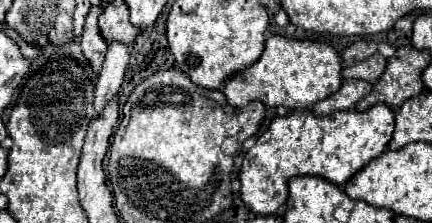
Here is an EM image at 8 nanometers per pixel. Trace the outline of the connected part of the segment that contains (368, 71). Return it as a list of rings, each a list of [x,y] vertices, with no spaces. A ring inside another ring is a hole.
[[[375,53],[365,61],[353,63],[351,67],[343,67],[343,79],[363,79],[363,81],[375,83],[379,79],[381,71],[385,69],[385,63],[387,63],[387,59],[381,53]]]

